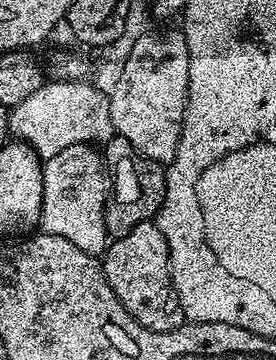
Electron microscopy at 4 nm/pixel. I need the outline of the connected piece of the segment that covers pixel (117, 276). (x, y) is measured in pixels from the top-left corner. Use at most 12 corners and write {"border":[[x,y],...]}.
{"border":[[154,219],[114,237],[101,263],[141,326],[185,323]]}

